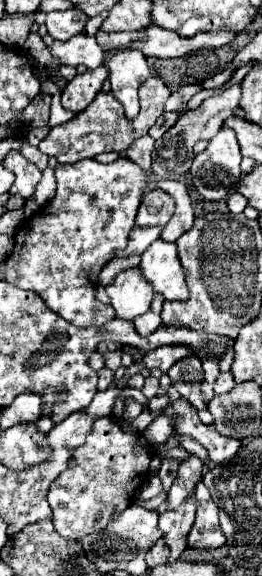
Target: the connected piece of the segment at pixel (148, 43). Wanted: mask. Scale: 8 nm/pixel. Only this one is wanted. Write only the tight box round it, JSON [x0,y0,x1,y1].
[123,26,235,58]

